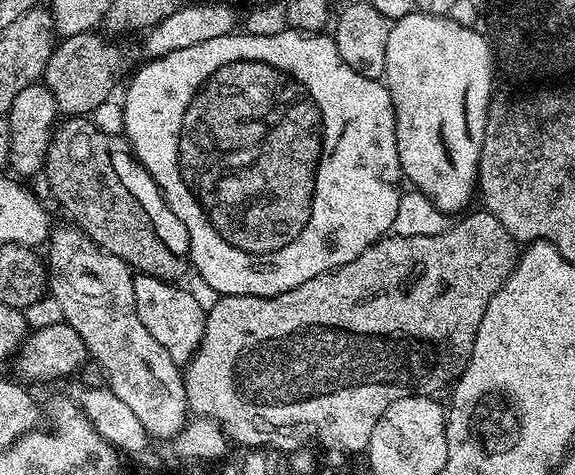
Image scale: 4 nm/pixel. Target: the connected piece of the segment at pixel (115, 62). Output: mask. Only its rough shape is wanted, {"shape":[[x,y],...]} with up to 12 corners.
{"shape":[[94,30],[54,47],[43,83],[85,118],[114,95],[120,43]]}

